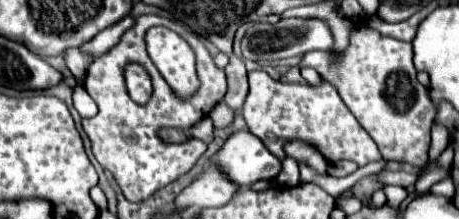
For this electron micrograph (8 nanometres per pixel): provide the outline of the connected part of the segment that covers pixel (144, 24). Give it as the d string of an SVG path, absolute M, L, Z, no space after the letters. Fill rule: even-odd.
M140 16L136 18L134 26L124 32L124 36L114 48L110 48L106 54L102 54L90 64L84 80L84 88L98 104L98 114L90 120L82 120L82 128L92 142L92 152L100 162L100 166L114 174L122 194L130 202L140 202L152 196L158 188L186 174L196 164L196 160L206 152L206 144L202 140L190 138L180 144L170 144L170 142L164 142L158 132L164 128L190 130L200 118L210 114L216 102L224 98L228 84L226 84L224 70L214 66L212 56L208 54L204 40L198 34L188 30L184 24L166 20L162 16ZM152 26L168 26L192 46L196 54L196 66L198 66L198 78L200 78L200 88L194 92L192 98L178 98L178 94L174 94L170 86L166 86L166 80L162 78L162 74L154 70L154 64L150 62L142 40L142 28L152 28ZM128 64L140 64L148 74L154 74L154 92L146 106L134 104L126 94L124 68Z

